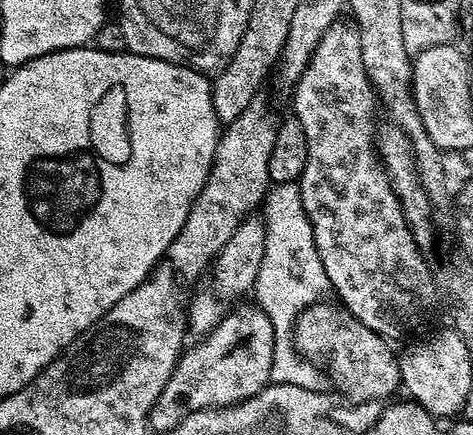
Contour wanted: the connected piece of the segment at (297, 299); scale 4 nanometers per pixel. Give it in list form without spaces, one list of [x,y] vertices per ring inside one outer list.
[[[296,182],[272,184],[268,188],[261,206],[261,220],[265,231],[265,251],[253,288],[253,301],[261,307],[261,311],[265,311],[265,315],[269,315],[269,323],[273,323],[275,350],[271,381],[277,385],[322,390],[325,385],[324,370],[318,364],[299,356],[293,340],[295,318],[304,309],[322,302],[326,298],[323,296],[331,289],[321,255],[317,255],[313,227],[305,215],[301,191]]]

